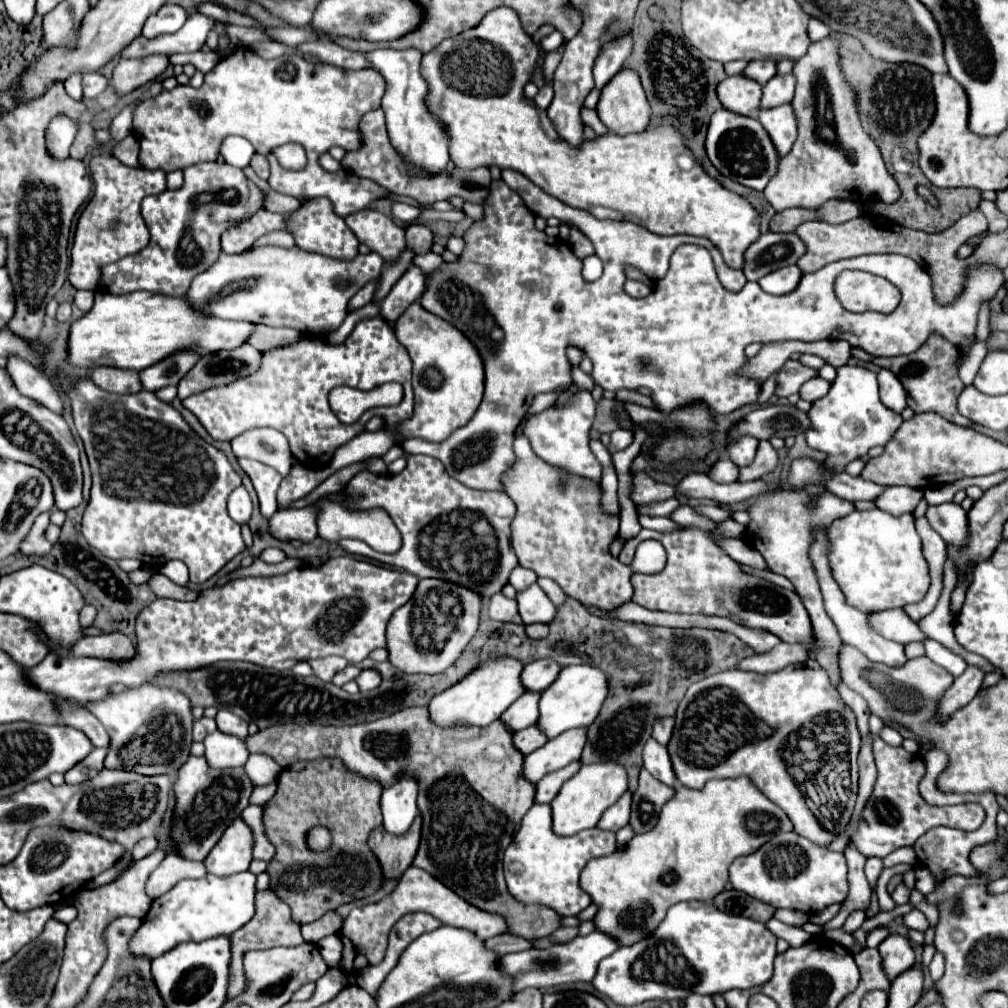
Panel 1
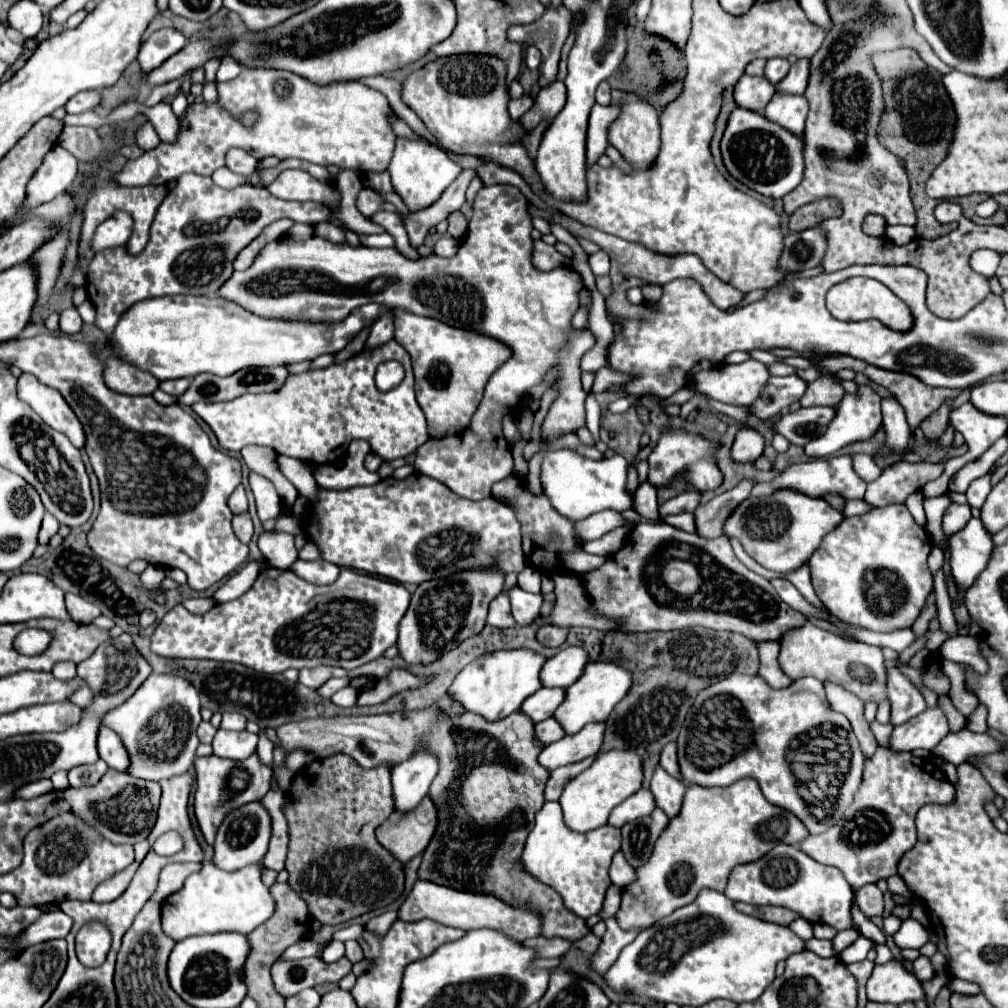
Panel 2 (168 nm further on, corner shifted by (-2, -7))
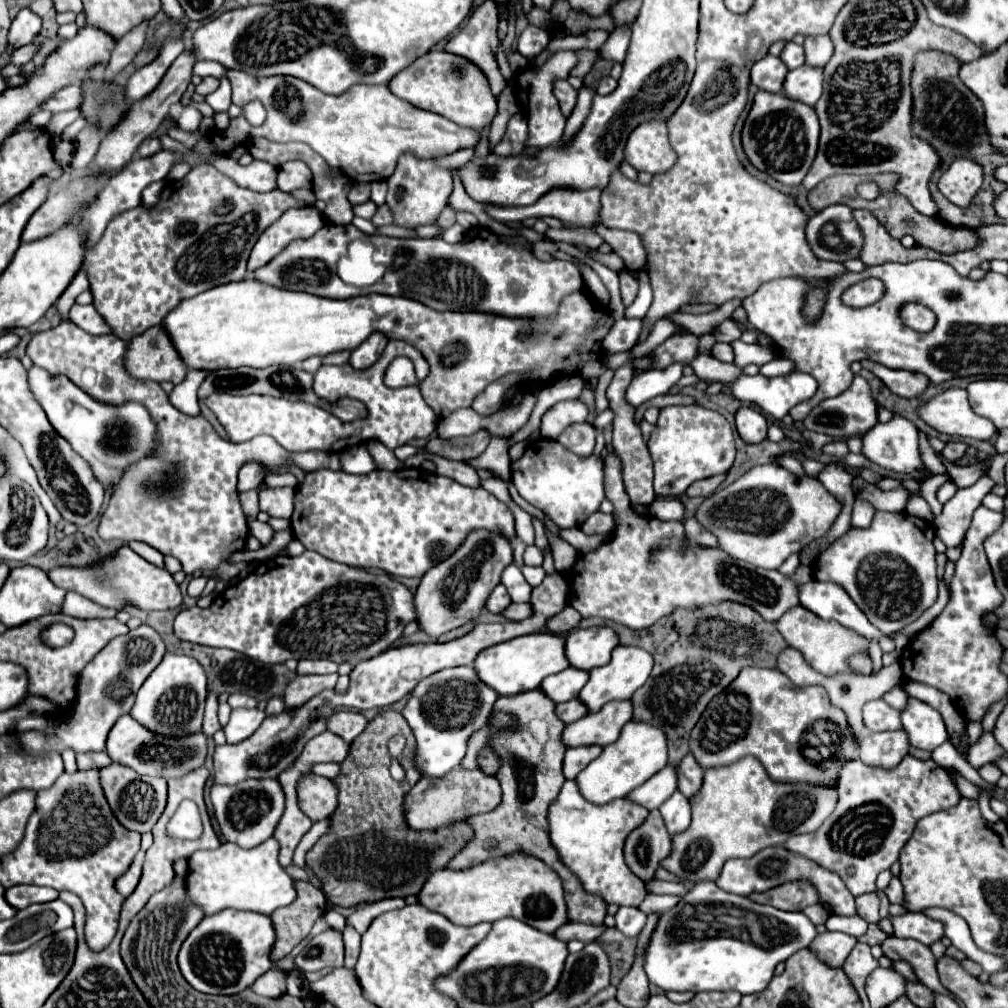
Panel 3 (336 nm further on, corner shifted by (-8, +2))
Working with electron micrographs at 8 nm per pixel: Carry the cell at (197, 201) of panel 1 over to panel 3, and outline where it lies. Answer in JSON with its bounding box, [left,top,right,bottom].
[85,164,307,342]

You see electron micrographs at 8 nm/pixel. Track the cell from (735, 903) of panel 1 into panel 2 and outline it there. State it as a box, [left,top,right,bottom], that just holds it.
[735,903,799,925]

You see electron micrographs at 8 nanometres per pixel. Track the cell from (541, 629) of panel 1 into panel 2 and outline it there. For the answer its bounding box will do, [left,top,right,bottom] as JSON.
[537,625,567,647]

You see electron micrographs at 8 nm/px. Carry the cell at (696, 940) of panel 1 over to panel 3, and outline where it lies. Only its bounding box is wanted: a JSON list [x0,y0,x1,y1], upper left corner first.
[643,882,817,994]

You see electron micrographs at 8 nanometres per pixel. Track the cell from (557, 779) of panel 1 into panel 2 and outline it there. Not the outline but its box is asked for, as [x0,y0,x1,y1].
[545,757,593,801]

